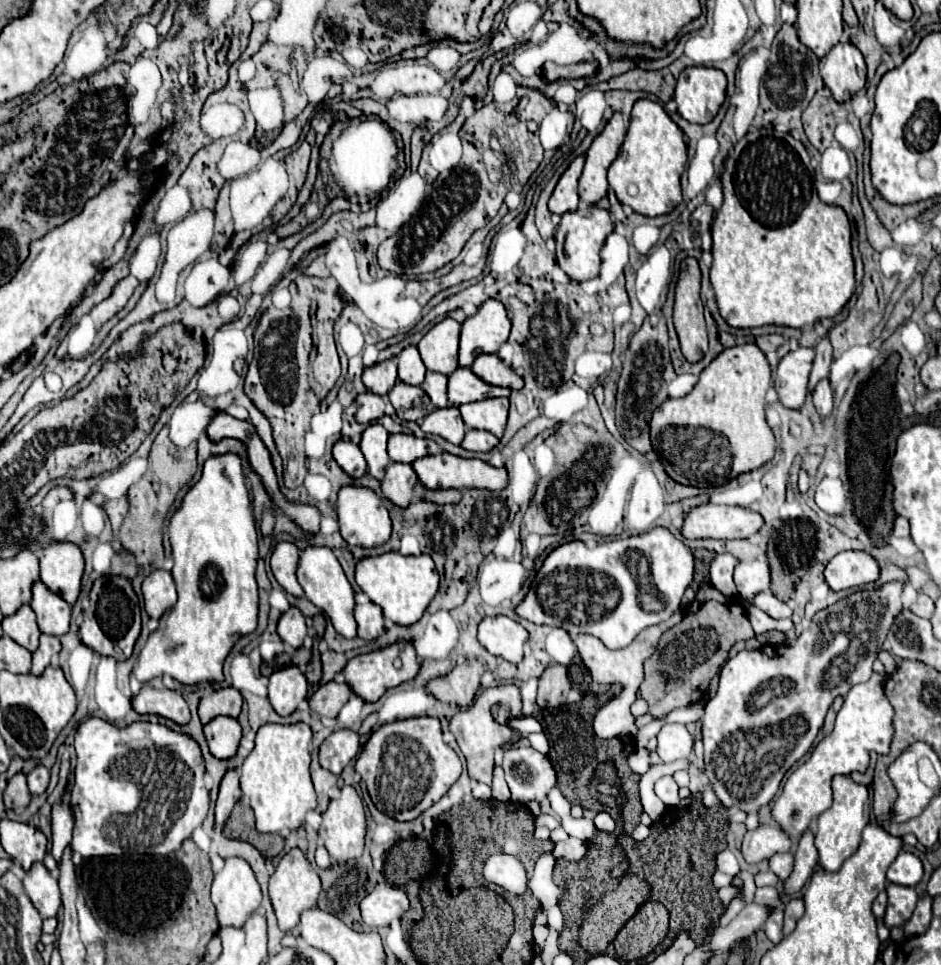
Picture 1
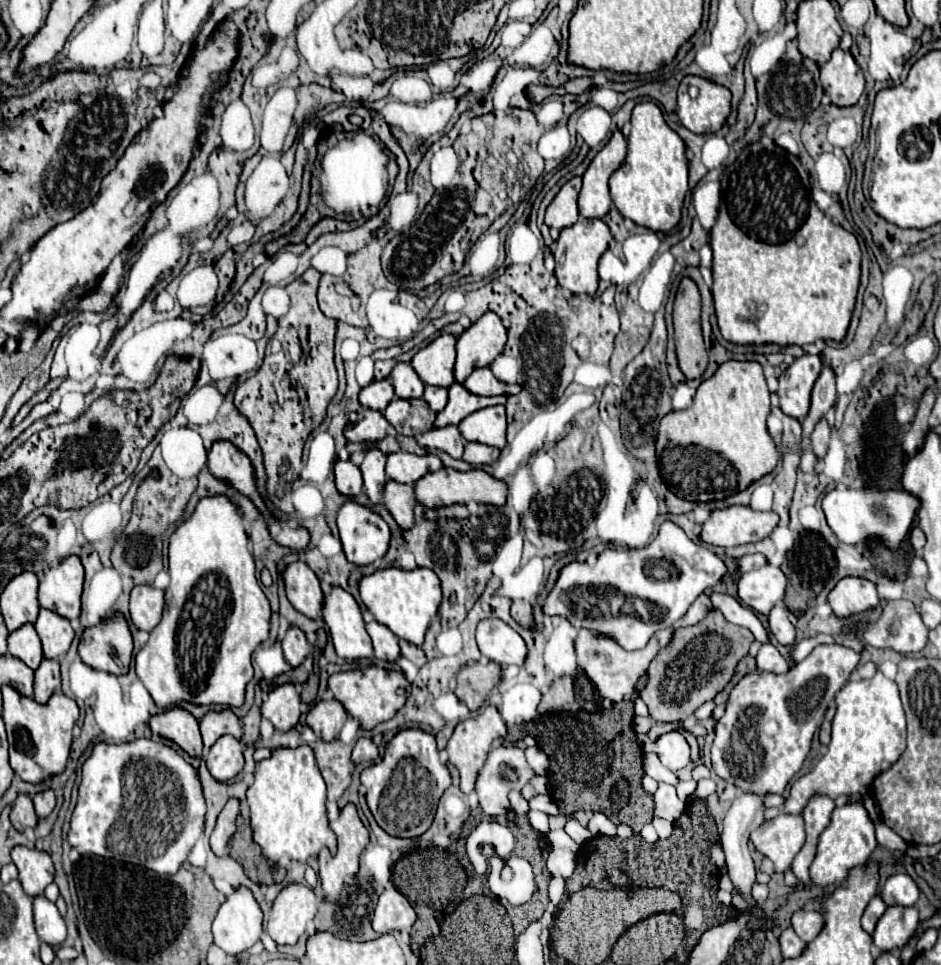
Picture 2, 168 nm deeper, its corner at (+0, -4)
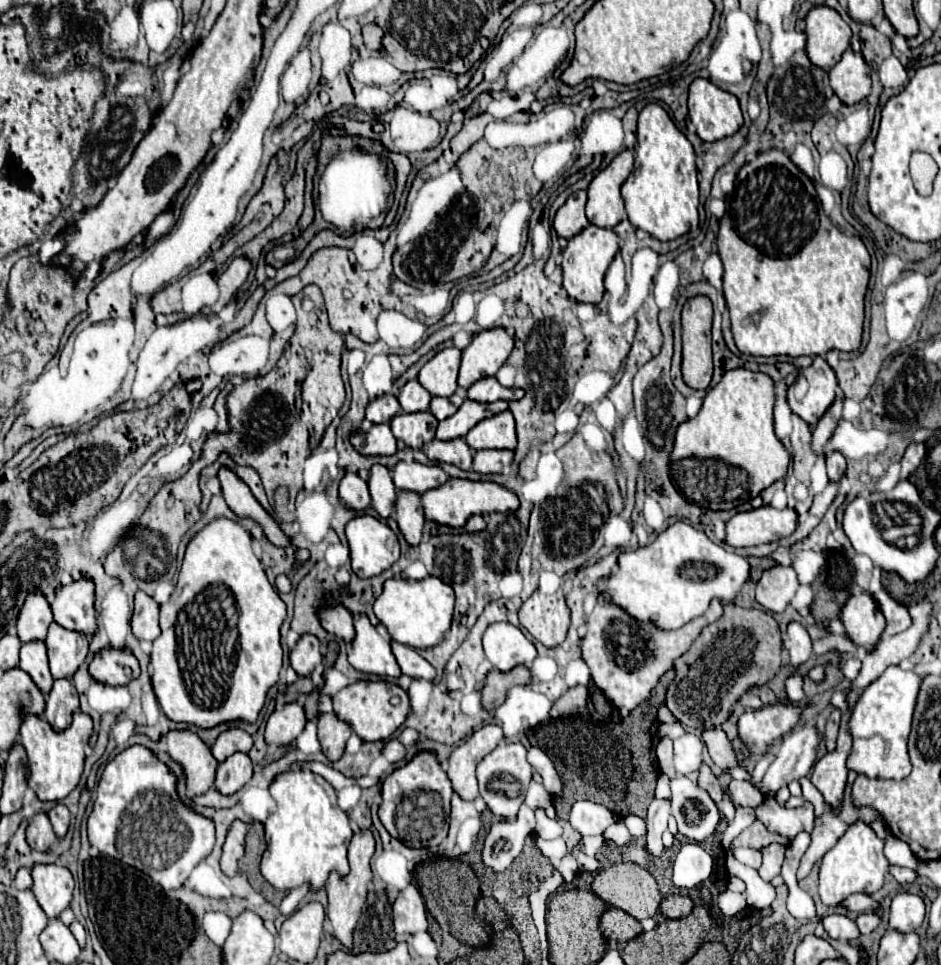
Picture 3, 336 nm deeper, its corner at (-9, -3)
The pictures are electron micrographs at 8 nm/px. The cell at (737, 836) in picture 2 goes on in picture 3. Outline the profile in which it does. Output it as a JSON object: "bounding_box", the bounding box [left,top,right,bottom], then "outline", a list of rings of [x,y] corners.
{"bounding_box":[762,726,820,794],"outline":[[[802,726],[784,736],[782,746],[776,754],[774,764],[768,768],[762,780],[762,792],[776,794],[782,786],[808,776],[816,762],[816,752],[820,744],[820,734],[816,726]]]}

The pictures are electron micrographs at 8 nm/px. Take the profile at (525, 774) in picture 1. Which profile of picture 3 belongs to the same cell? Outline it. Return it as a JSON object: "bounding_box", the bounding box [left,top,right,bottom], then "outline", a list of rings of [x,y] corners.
{"bounding_box":[476,744,532,820],"outline":[[[498,744],[490,754],[482,758],[476,768],[476,778],[480,786],[480,796],[494,816],[512,820],[524,802],[526,788],[532,778],[532,766],[526,760],[526,748],[522,744]]]}

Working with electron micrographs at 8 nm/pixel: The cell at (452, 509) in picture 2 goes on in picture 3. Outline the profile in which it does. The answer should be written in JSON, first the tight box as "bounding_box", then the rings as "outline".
{"bounding_box":[460,516,486,534],"outline":[[[472,516],[468,520],[468,524],[464,528],[460,528],[460,532],[466,532],[466,534],[472,534],[472,532],[482,532],[486,528],[486,522],[482,516]]]}

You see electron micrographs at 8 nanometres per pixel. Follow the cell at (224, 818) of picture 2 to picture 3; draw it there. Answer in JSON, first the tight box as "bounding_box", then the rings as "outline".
{"bounding_box":[220,820,248,876],"outline":[[[236,820],[226,836],[224,848],[222,848],[222,860],[220,868],[226,876],[236,876],[238,874],[238,862],[244,856],[244,838],[246,838],[248,826],[240,820]]]}

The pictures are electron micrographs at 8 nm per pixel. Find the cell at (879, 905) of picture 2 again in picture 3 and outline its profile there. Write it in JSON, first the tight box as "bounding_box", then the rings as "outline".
{"bounding_box":[856,912,880,934],"outline":[[[874,912],[860,914],[860,916],[856,918],[856,926],[858,926],[858,930],[860,930],[862,934],[870,934],[870,932],[878,926],[878,922],[880,922],[880,918],[878,918]]]}

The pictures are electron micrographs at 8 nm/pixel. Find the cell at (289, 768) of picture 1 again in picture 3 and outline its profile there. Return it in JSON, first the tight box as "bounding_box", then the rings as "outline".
{"bounding_box":[260,770,352,892],"outline":[[[290,770],[272,782],[270,794],[278,802],[278,810],[264,824],[268,848],[260,862],[262,876],[276,890],[294,890],[310,884],[312,892],[322,890],[334,870],[344,878],[350,872],[346,854],[352,828],[346,812],[336,804],[334,788],[310,770]]]}

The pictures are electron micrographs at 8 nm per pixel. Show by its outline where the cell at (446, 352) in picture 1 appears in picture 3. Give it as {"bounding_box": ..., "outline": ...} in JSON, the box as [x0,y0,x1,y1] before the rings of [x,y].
{"bounding_box":[418,348,460,396],"outline":[[[444,348],[432,360],[428,360],[420,374],[418,382],[432,394],[432,396],[452,396],[458,388],[458,366],[460,366],[460,350]]]}

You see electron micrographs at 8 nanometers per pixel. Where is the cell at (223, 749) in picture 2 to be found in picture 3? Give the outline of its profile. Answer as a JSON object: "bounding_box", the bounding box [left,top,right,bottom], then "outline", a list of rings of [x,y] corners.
{"bounding_box":[216,752,252,796],"outline":[[[236,752],[230,756],[226,762],[218,766],[216,772],[216,790],[222,796],[232,796],[236,794],[248,780],[252,778],[252,762],[246,754]]]}

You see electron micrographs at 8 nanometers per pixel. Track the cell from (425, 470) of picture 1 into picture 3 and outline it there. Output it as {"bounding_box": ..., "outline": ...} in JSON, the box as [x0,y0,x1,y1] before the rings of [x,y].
{"bounding_box":[422,478,520,528],"outline":[[[450,478],[444,486],[438,486],[426,494],[422,494],[422,508],[424,516],[430,522],[460,528],[468,522],[470,516],[478,514],[492,514],[492,512],[514,512],[518,510],[520,502],[514,492],[508,488],[496,484],[496,482],[472,482],[472,480],[460,480],[460,478]]]}

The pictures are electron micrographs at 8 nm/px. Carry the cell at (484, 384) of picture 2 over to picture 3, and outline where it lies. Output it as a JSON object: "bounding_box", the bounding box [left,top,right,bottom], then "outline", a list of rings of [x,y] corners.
{"bounding_box":[466,378,524,402],"outline":[[[482,378],[476,384],[472,384],[466,392],[466,398],[474,402],[496,402],[496,400],[520,400],[524,396],[522,390],[504,388],[498,384],[496,378]]]}

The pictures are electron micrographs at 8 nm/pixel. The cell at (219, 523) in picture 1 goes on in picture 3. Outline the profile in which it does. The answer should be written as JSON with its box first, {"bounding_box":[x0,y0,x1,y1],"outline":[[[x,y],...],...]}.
{"bounding_box":[150,518,286,730],"outline":[[[228,518],[210,522],[190,540],[176,590],[172,592],[170,602],[160,606],[162,634],[154,640],[150,664],[154,696],[162,712],[178,724],[202,730],[234,720],[254,724],[264,708],[266,694],[278,682],[282,668],[280,626],[284,618],[286,606],[270,586],[264,568],[252,550],[250,534],[238,522]]]}

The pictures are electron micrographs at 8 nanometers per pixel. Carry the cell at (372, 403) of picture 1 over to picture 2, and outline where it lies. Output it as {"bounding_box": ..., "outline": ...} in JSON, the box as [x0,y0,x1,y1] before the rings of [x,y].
{"bounding_box":[345,409,389,441],"outline":[[[363,409],[357,415],[359,417],[345,427],[345,437],[349,441],[379,441],[387,435],[389,423],[381,411]]]}

